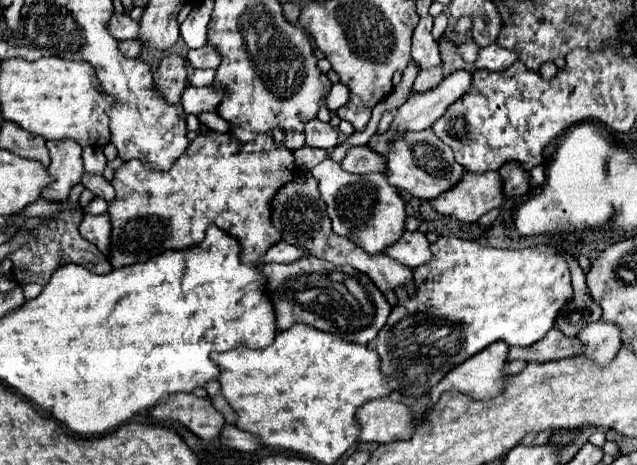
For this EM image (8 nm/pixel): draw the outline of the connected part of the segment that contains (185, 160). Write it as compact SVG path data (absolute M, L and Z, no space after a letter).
M214 130L198 134L168 172L152 170L140 160L124 162L116 170L112 180L116 200L112 206L108 206L108 214L112 220L112 244L108 258L114 268L120 268L148 260L166 250L182 250L198 244L204 238L206 228L210 224L216 224L220 226L220 230L240 240L244 262L258 264L264 252L276 242L280 242L280 232L272 226L270 202L276 196L276 190L280 190L280 186L286 186L296 176L296 172L298 166L292 150L280 146L272 138L272 134L256 134L256 140L240 144L236 142L236 138L232 140L228 132L222 134Z

